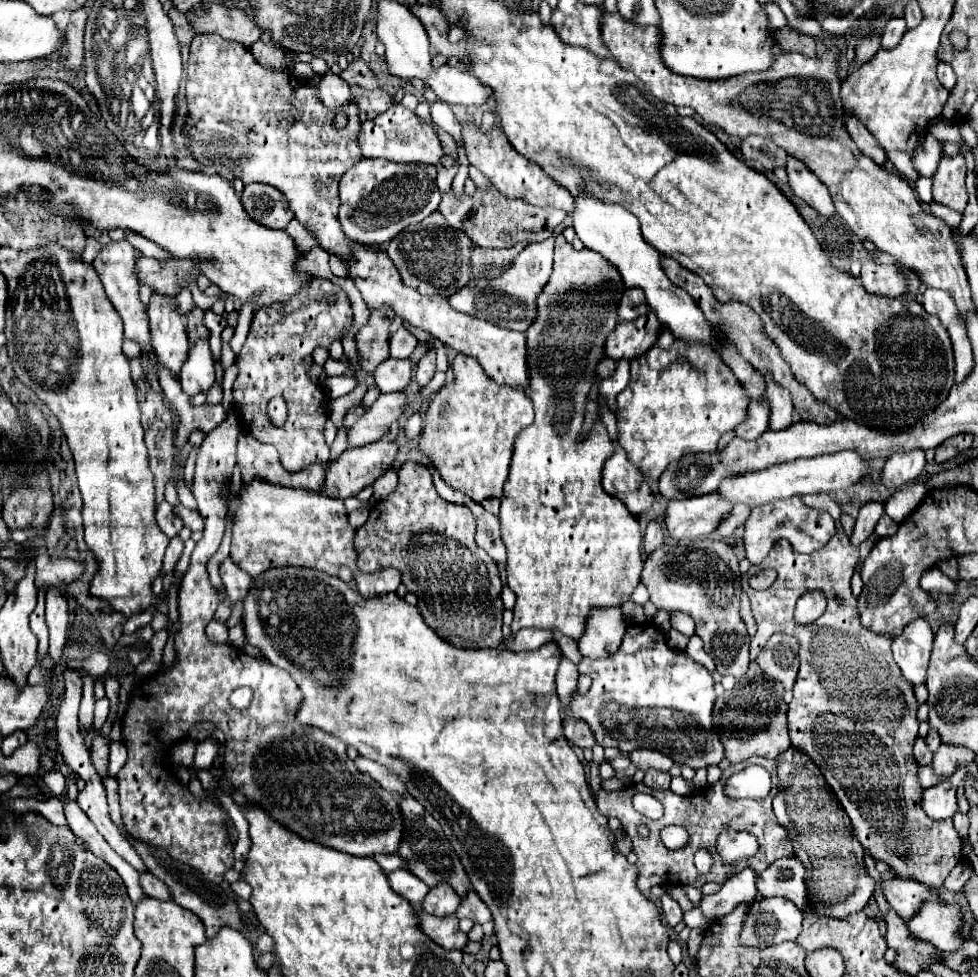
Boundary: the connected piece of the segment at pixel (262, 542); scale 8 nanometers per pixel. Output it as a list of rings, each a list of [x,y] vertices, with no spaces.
[[[261,478],[249,482],[249,486],[241,482],[239,494],[235,494],[225,480],[221,484],[221,500],[231,510],[231,560],[249,576],[259,576],[275,566],[305,566],[327,574],[337,574],[341,564],[351,570],[357,568],[357,554],[353,548],[355,528],[347,522],[343,500],[333,500],[305,488],[261,482]]]

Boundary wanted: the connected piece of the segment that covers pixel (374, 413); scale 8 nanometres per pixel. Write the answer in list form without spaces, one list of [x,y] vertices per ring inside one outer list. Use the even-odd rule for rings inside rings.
[[[401,392],[381,394],[371,410],[367,410],[355,422],[355,426],[347,430],[349,446],[365,446],[381,440],[389,432],[391,422],[397,422],[401,418],[401,414],[405,412],[405,404],[407,396]]]

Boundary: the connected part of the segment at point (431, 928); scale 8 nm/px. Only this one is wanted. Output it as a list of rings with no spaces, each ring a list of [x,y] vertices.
[[[417,910],[417,918],[421,932],[425,932],[441,948],[461,950],[465,946],[467,934],[459,930],[457,918],[433,918],[433,914],[425,914],[425,910]]]

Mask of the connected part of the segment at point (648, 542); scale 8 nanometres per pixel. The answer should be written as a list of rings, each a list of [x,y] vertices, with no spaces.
[[[651,522],[645,530],[645,540],[643,540],[643,546],[645,546],[645,552],[651,554],[653,550],[657,550],[661,544],[663,544],[663,526],[657,524],[657,522]]]

